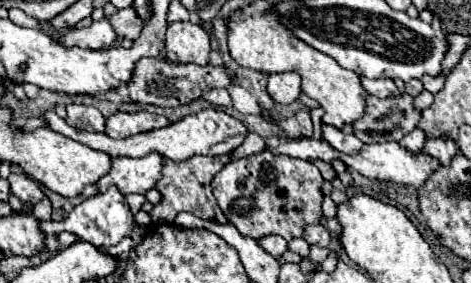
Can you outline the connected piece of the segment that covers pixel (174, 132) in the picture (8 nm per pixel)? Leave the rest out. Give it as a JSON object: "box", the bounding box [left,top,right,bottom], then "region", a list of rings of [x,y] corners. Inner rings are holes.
{"box":[43,108,249,160],"region":[[[215,108],[201,110],[197,114],[191,114],[191,116],[185,116],[185,118],[177,120],[177,122],[173,122],[171,126],[165,126],[165,128],[159,128],[159,130],[151,130],[151,132],[143,132],[143,134],[135,134],[135,136],[129,136],[129,138],[123,138],[123,140],[109,138],[107,134],[95,134],[95,132],[83,132],[79,128],[71,128],[55,112],[45,112],[43,116],[45,116],[47,126],[51,130],[55,130],[55,132],[59,132],[59,134],[75,140],[75,142],[87,144],[93,150],[105,152],[111,158],[117,158],[117,156],[141,158],[141,156],[145,156],[149,152],[159,152],[169,160],[187,160],[187,158],[191,158],[195,154],[221,156],[221,154],[233,152],[245,140],[245,136],[249,134],[247,128],[237,118],[233,118],[233,116],[229,116],[229,114],[221,112],[221,110],[215,110]]]}

